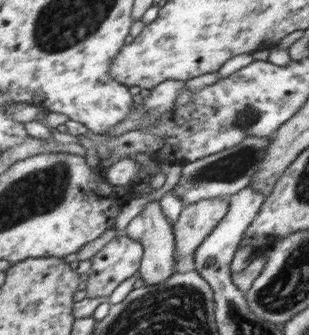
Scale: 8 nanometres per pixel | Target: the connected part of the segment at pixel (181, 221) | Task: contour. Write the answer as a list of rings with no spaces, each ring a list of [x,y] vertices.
[[[216,196],[187,204],[180,210],[177,220],[172,224],[175,262],[194,254],[227,209],[225,198]]]

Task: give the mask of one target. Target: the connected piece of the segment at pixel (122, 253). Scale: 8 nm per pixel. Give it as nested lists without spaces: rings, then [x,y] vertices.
[[[119,236],[107,239],[107,243],[94,254],[91,260],[89,270],[83,275],[86,285],[83,290],[88,299],[103,297],[105,302],[115,287],[129,276],[139,271],[140,260],[143,259],[143,245],[127,236]]]

